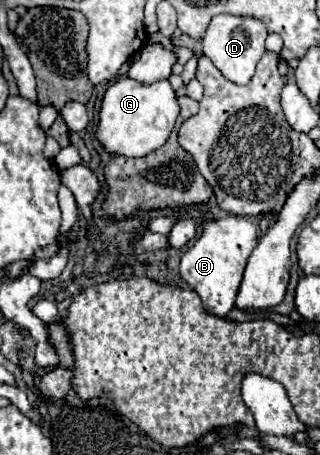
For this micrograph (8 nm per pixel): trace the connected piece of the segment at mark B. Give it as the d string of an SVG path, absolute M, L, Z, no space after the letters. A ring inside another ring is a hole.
M194 211L194 219L200 221L202 233L198 241L194 241L194 245L182 255L180 275L200 295L206 311L216 317L226 317L226 313L234 307L246 261L258 243L256 225L252 225L246 217L238 215L208 221L202 217L200 211Z

